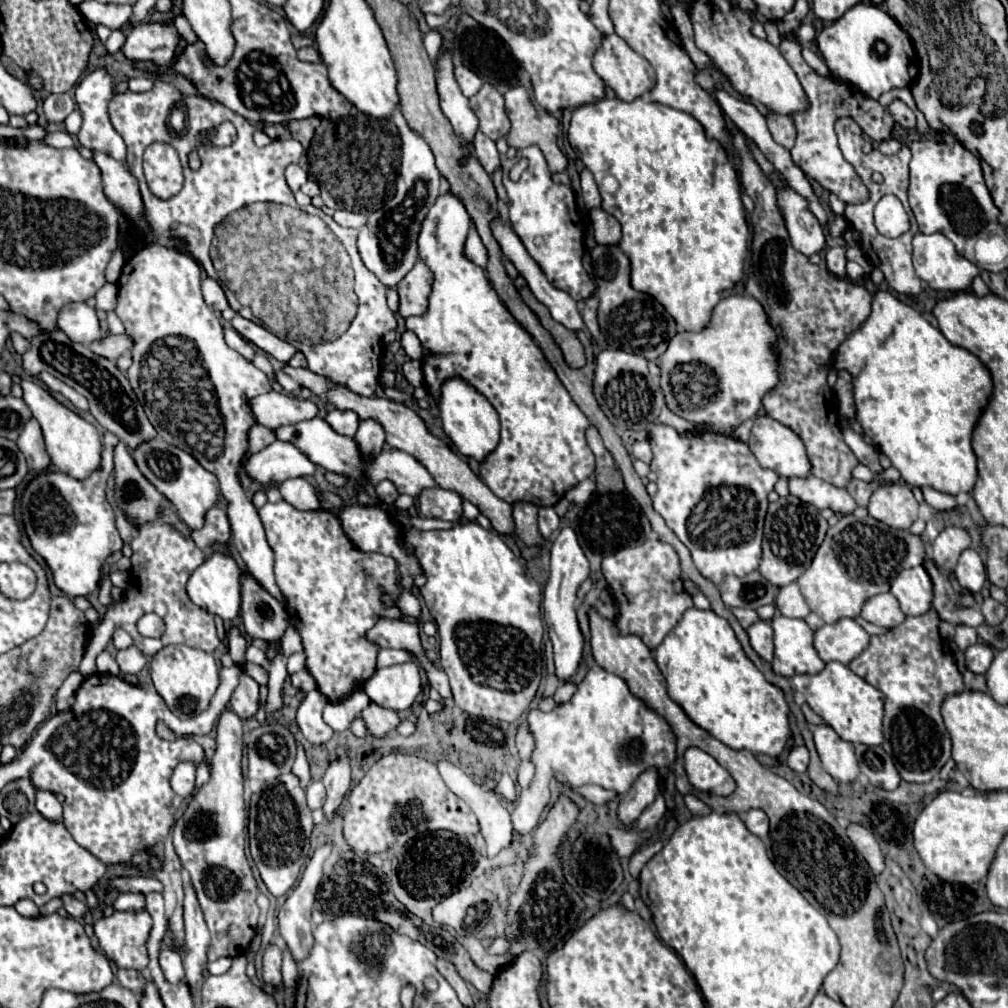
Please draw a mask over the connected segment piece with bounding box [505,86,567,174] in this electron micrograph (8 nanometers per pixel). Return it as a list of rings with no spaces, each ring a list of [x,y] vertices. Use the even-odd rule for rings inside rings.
[[[515,86],[505,94],[505,108],[507,108],[507,116],[511,120],[511,132],[507,136],[507,144],[513,146],[513,148],[525,148],[525,146],[531,146],[531,144],[539,146],[541,152],[545,154],[545,160],[549,164],[551,174],[563,172],[567,168],[567,158],[557,146],[557,134],[559,134],[557,118],[553,118],[547,112],[535,110],[535,106],[533,106],[533,102],[529,98],[529,92],[523,86]]]

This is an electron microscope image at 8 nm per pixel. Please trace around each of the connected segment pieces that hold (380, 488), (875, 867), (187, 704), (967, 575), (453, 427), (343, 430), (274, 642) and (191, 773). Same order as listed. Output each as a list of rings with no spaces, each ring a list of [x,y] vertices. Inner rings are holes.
[[[383,480],[383,482],[377,484],[377,496],[379,496],[379,500],[385,502],[387,506],[393,506],[395,500],[397,500],[397,496],[399,496],[399,492],[397,492],[397,488],[395,488],[393,482]]]
[[[849,824],[847,836],[851,838],[853,846],[863,854],[863,858],[867,860],[871,870],[875,874],[881,874],[885,868],[885,862],[883,862],[883,854],[881,854],[881,848],[879,848],[875,836],[867,828],[863,828],[861,824]]]
[[[175,644],[175,646],[161,648],[161,652],[153,656],[151,678],[153,678],[157,692],[163,696],[167,708],[177,718],[193,718],[209,706],[219,686],[219,668],[217,668],[213,654],[183,646],[183,644]]]
[[[967,548],[957,562],[955,576],[957,576],[957,582],[963,590],[969,590],[971,594],[979,594],[987,582],[985,564],[983,564],[981,556],[975,550]]]
[[[451,378],[441,388],[439,410],[441,410],[443,430],[455,444],[457,452],[467,458],[475,458],[477,462],[485,462],[487,456],[493,452],[493,448],[497,448],[499,444],[499,416],[495,408],[489,404],[489,400],[467,382]]]
[[[331,410],[325,420],[327,420],[327,424],[329,424],[337,434],[349,436],[349,438],[353,438],[355,432],[357,432],[357,428],[359,428],[359,418],[357,418],[357,414],[355,414],[355,412],[349,412],[349,410],[345,410],[345,412],[341,412],[341,410]]]
[[[249,574],[243,576],[241,620],[251,638],[261,638],[271,650],[281,650],[281,638],[289,626],[285,608],[269,596]]]
[[[181,762],[175,772],[173,772],[173,778],[171,778],[171,786],[175,790],[175,794],[187,798],[191,796],[193,788],[195,788],[195,770],[197,766],[193,762]]]

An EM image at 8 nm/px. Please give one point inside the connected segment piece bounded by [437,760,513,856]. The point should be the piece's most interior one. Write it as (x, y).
(495, 822)

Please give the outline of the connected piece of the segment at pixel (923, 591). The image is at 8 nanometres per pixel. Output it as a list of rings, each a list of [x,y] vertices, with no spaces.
[[[923,566],[901,570],[891,584],[891,594],[899,600],[905,616],[921,616],[931,608],[933,582]]]

